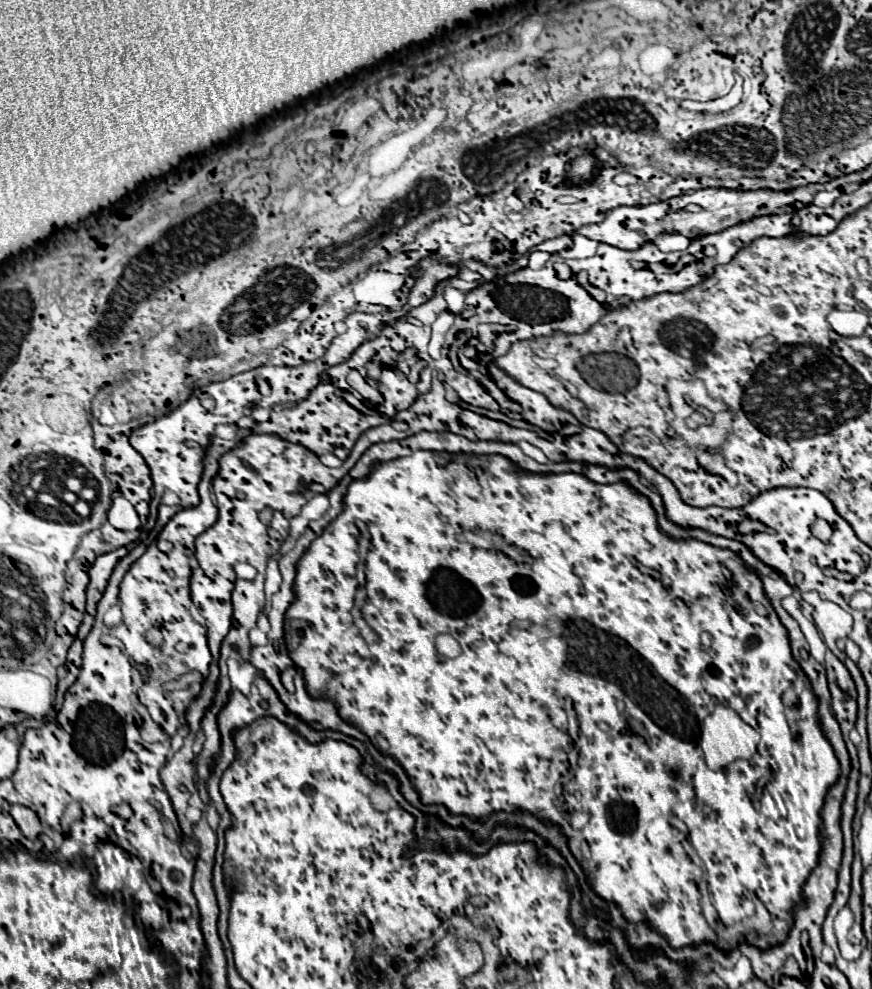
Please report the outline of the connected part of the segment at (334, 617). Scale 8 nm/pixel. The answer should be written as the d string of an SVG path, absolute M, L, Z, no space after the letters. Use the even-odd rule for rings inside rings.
M418 450L412 456L406 458L394 458L390 462L382 462L382 466L374 466L370 474L358 482L352 482L348 486L346 498L342 500L342 514L326 526L324 534L320 534L306 554L298 562L296 578L294 578L294 602L286 610L286 616L292 616L296 620L302 620L304 626L300 628L300 646L308 652L308 656L292 656L294 666L306 674L306 690L310 694L326 694L326 698L334 698L334 706L338 706L338 714L346 718L352 726L362 730L376 750L380 750L386 756L392 756L404 772L412 778L412 784L420 796L422 804L442 804L452 814L464 814L472 820L486 822L490 818L490 812L530 812L536 818L540 818L544 824L554 824L560 828L560 832L570 842L570 852L580 862L580 866L586 872L586 880L596 894L600 894L602 900L614 902L622 916L632 922L648 922L658 934L662 934L668 944L674 950L682 950L686 946L700 944L700 934L696 932L696 916L700 912L700 894L696 894L694 882L702 878L702 870L688 860L688 854L682 848L680 832L670 824L670 818L676 816L682 820L688 828L688 838L698 856L702 858L706 866L706 882L708 882L708 894L718 910L718 922L726 928L732 922L744 922L746 918L756 914L754 898L764 902L772 918L778 918L780 914L792 914L796 906L802 904L802 886L806 884L806 878L810 876L810 870L818 864L820 844L822 844L822 818L820 810L826 802L826 790L838 782L840 776L840 762L834 754L834 748L826 740L826 734L822 732L822 726L818 726L818 698L810 686L810 680L806 674L802 674L802 668L798 662L794 662L790 640L786 638L786 628L782 626L776 610L772 608L768 596L764 594L762 580L754 570L748 570L748 580L752 584L750 598L754 600L754 608L750 608L748 614L740 614L736 604L730 600L730 596L722 590L720 584L726 584L730 580L728 568L722 564L722 558L734 558L736 554L730 550L722 550L716 546L710 546L706 542L698 542L692 538L686 538L678 542L678 538L666 538L666 576L672 580L672 586L666 588L658 578L644 574L636 564L630 560L636 560L650 568L650 546L658 546L662 538L658 538L658 518L656 512L648 500L648 496L640 494L636 488L632 488L628 482L614 482L614 484L598 484L590 482L584 474L526 474L526 470L518 470L514 462L506 462L500 454L488 456L488 466L466 466L462 460L442 454L442 460L438 462L438 456L428 450ZM354 520L362 520L368 526L370 532L370 550L366 554L365 574L370 602L363 606L364 618L368 625L378 634L376 644L366 644L358 636L358 628L352 624L350 608L352 608L352 596L356 590L356 564L358 564L358 528ZM462 530L488 530L494 534L502 534L502 538L524 550L532 562L514 562L508 556L496 552L496 550L480 550L472 548L466 542L460 542L456 538ZM342 532L354 532L354 536L348 540ZM516 620L534 622L534 626L546 626L548 632L542 632L542 638L526 638L526 634L514 634L516 632ZM700 632L712 634L712 648L704 652L700 648ZM438 634L450 634L458 640L462 654L458 658L442 658L436 652L436 636ZM564 698L572 698L574 710L578 716L580 732L576 738L566 728L568 714L564 710ZM722 702L724 706L730 706L732 710L738 710L750 726L758 726L760 742L754 758L734 762L726 766L726 770L710 770L706 762L702 762L702 750L698 750L698 738L702 730L702 718L714 710ZM624 710L630 712L636 726L628 726L624 720ZM646 764L652 764L652 770L646 770ZM570 812L588 812L590 820L586 828L574 830L566 818Z

